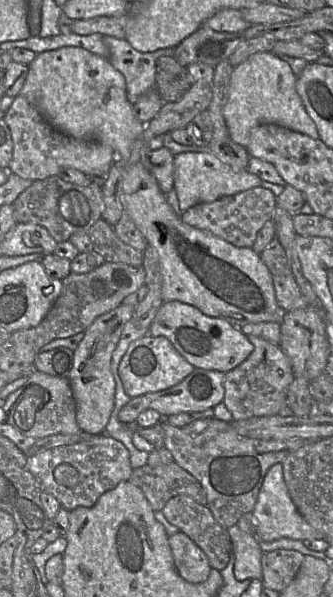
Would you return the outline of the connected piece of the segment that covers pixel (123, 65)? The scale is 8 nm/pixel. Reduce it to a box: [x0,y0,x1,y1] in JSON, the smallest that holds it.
[103,35,175,105]

